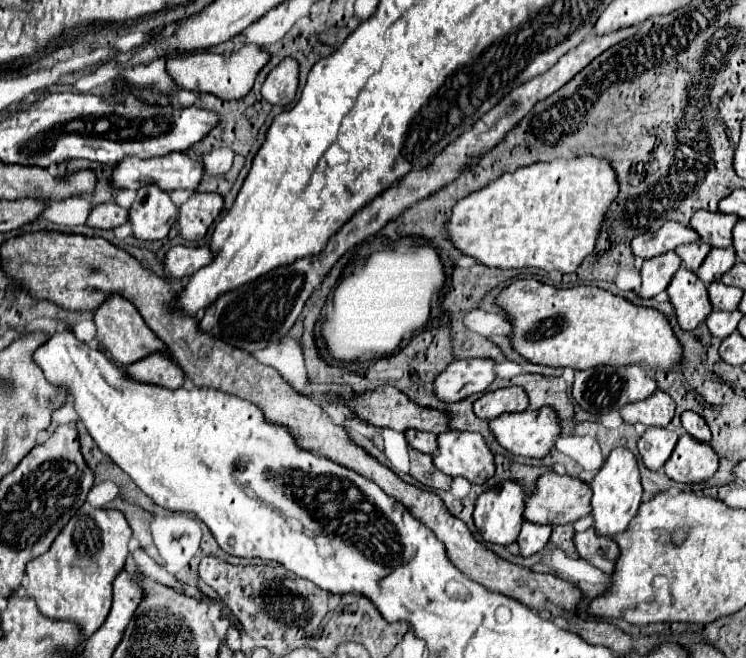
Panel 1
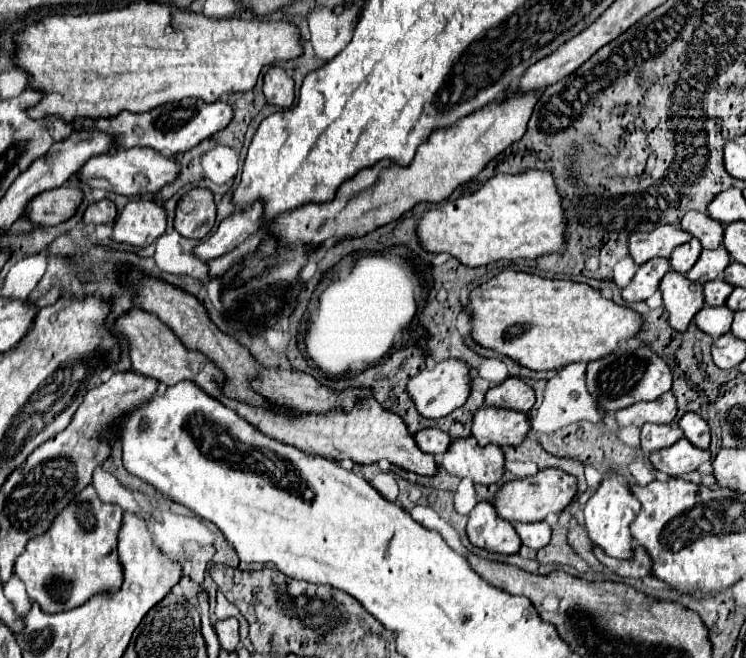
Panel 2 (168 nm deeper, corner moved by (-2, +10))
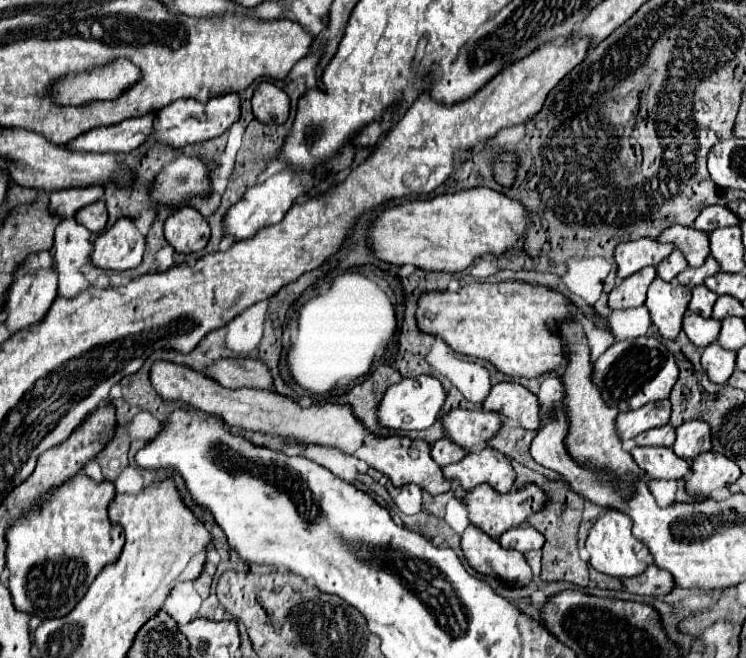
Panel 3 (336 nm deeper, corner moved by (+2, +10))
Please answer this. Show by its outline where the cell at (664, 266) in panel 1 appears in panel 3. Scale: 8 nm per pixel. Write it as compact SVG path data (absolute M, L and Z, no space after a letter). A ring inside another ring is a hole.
M641 269L639 273L627 277L621 281L619 287L615 287L609 293L609 309L631 309L641 307L645 303L645 293L651 281L655 279L655 269Z

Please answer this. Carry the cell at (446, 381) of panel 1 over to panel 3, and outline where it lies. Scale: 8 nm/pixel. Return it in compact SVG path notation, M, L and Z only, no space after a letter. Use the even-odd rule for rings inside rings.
M421 375L415 379L403 379L385 391L385 395L377 407L377 421L383 429L389 429L389 431L399 431L399 429L421 431L435 423L443 403L445 403L445 391L435 377Z

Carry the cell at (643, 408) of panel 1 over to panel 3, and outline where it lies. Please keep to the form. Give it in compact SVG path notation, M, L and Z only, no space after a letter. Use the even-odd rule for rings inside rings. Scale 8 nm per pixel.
M669 399L647 403L641 409L619 413L617 433L621 439L635 439L639 433L643 433L651 427L661 427L661 425L669 423L669 415L671 415Z

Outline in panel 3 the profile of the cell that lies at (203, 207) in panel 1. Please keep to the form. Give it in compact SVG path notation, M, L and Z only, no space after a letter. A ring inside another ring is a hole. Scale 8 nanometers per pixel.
M181 207L165 221L165 239L177 253L201 251L211 237L209 225L193 207Z

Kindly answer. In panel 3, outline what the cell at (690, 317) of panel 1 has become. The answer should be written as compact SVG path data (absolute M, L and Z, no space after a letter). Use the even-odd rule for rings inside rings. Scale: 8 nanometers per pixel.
M655 279L649 285L645 307L649 309L653 327L663 339L675 339L679 335L687 301L691 301L691 289L679 283L665 283Z

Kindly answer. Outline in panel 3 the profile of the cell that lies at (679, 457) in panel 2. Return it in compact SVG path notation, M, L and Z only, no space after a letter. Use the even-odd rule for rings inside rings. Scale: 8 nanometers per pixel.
M635 447L631 455L651 479L683 479L691 471L689 461L677 457L671 447Z

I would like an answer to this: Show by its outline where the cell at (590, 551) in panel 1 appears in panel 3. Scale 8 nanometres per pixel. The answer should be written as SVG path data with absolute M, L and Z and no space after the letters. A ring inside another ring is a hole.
M649 565L647 573L643 573L643 577L633 577L631 581L623 581L623 585L629 593L663 597L663 595L671 593L671 589L675 587L675 581L673 581L671 573L667 573L665 569L659 569L657 565Z

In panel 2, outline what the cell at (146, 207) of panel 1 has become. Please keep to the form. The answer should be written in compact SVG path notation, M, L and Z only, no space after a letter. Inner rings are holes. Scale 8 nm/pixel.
M131 199L115 221L111 239L137 247L151 245L165 233L167 211L153 199Z

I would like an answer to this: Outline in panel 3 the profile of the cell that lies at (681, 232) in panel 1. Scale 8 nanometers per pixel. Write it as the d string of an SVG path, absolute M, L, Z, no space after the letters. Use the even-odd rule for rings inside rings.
M639 239L639 241L627 241L619 243L615 249L615 261L617 261L617 275L621 279L637 273L639 269L647 265L659 265L665 257L669 257L673 251L673 245L651 241L651 239Z

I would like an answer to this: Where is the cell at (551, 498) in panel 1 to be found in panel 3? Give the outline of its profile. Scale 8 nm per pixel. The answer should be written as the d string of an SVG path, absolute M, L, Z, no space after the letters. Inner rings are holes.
M479 485L473 491L469 491L461 501L467 505L469 523L481 529L483 533L487 533L489 537L497 539L499 533L519 527L531 513L535 513L535 509L539 509L539 505L543 505L543 491L535 489L535 485L527 485L527 489L501 495L501 493L495 493L493 489L487 489L487 485Z

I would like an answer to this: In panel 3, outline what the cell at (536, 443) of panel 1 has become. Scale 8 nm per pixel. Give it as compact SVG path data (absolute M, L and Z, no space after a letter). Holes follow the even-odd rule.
M455 409L441 417L445 435L459 447L471 449L479 441L489 441L501 427L501 419L487 411Z

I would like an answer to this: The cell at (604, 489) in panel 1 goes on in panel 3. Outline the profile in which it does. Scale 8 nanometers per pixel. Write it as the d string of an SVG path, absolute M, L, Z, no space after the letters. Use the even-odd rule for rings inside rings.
M607 509L603 513L603 517L599 517L587 537L587 551L591 555L591 567L599 573L611 575L615 579L623 579L623 577L637 577L647 569L647 563L643 563L637 553L643 549L645 545L633 537L631 533L631 519L625 513L619 513L615 509Z

